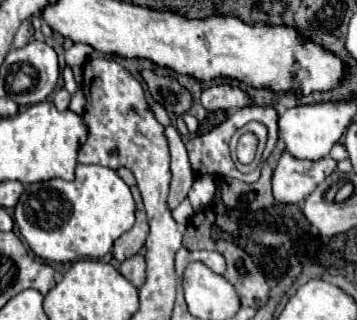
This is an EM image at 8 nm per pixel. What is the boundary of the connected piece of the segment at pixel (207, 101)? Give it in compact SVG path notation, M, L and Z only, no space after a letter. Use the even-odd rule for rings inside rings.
M211 85L207 89L203 89L201 93L201 105L207 109L207 111L219 111L219 109L225 109L225 111L231 111L231 109L241 109L245 105L249 105L253 99L241 91L239 87L233 87L233 85Z

